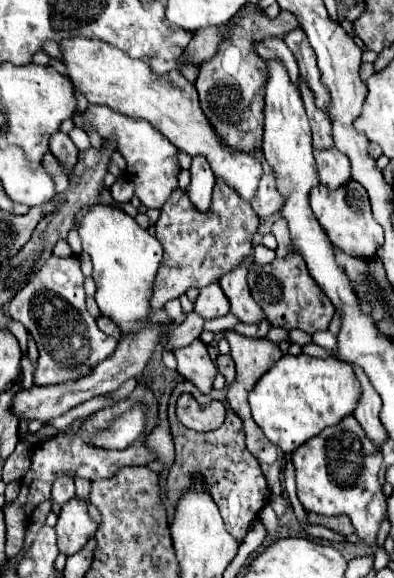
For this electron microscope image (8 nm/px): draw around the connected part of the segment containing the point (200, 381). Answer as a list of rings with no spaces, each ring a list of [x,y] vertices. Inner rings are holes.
[[[196,338],[192,344],[184,348],[176,348],[174,356],[178,360],[178,372],[194,382],[200,392],[208,394],[212,390],[212,380],[216,376],[216,366],[208,356],[208,348],[202,344],[200,338]]]

